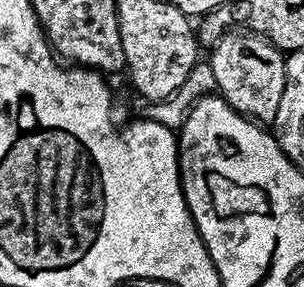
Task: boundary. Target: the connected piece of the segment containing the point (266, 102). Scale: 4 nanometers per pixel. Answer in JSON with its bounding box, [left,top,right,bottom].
[210,28,286,124]

